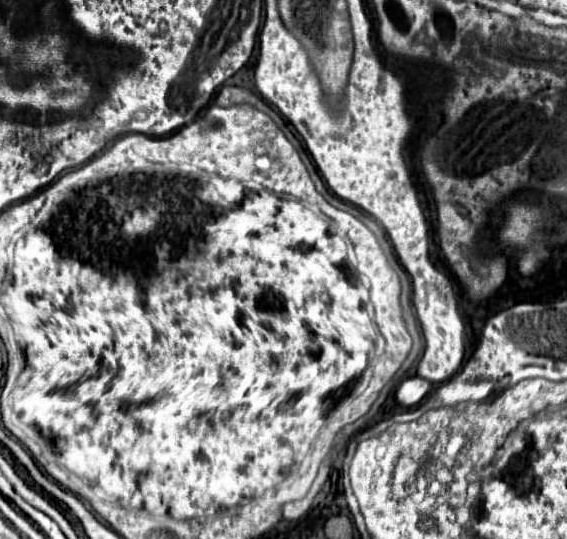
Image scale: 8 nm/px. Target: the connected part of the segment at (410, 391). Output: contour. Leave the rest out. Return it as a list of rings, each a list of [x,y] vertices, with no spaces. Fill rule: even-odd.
[[[415,375],[415,377],[407,377],[399,383],[395,397],[397,397],[399,405],[415,407],[415,405],[419,405],[419,401],[423,401],[429,395],[429,391],[431,391],[431,383]]]

